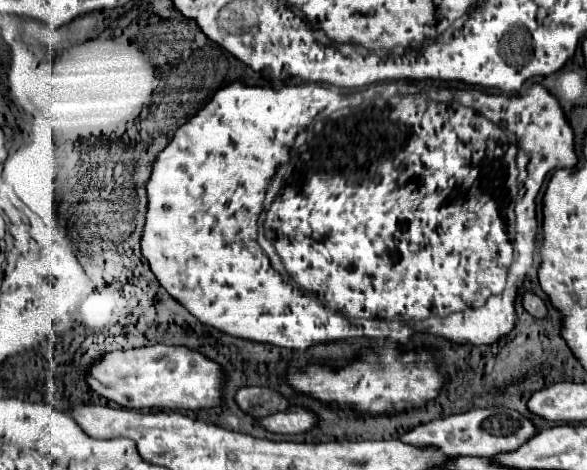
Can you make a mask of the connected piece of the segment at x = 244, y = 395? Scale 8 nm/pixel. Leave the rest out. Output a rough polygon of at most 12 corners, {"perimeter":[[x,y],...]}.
{"perimeter":[[271,388],[237,390],[235,402],[255,418],[283,412],[289,402]]}

